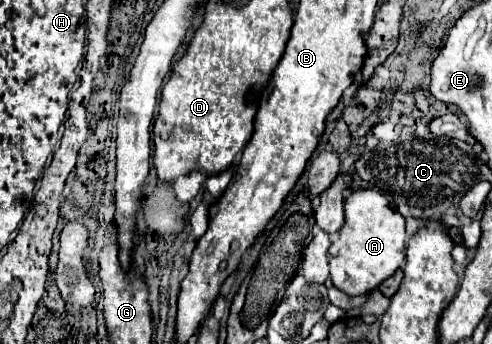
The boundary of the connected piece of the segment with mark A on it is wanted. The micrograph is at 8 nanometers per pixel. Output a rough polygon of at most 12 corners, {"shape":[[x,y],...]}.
{"shape":[[352,192],[330,254],[332,284],[368,294],[406,258],[404,216]]}

